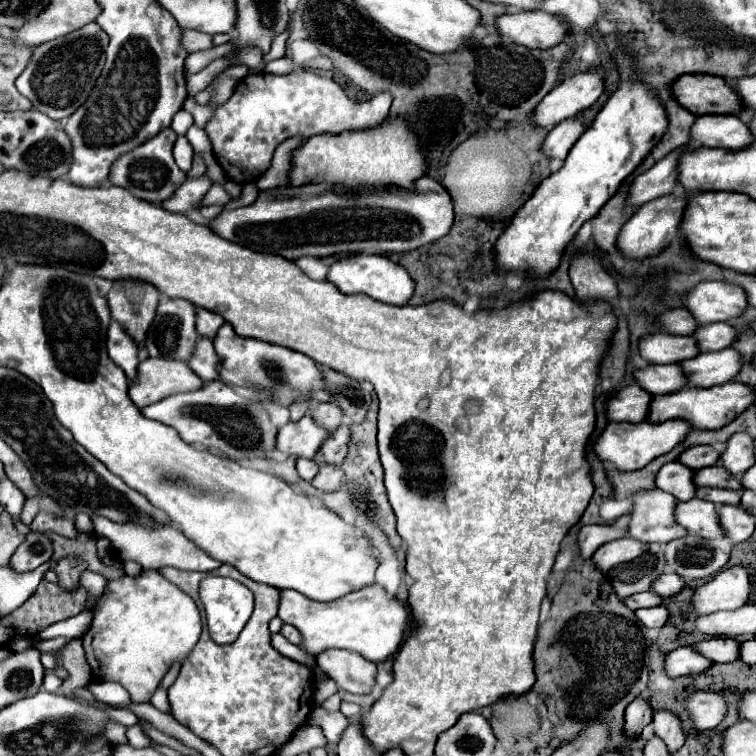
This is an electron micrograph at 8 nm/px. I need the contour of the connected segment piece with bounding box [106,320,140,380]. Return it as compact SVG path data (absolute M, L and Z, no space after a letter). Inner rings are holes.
M112 320L110 328L108 328L106 348L108 348L108 356L112 358L112 362L116 366L120 366L130 380L134 380L136 368L140 364L140 358L138 358L140 348L128 336L128 332L124 332L124 328L120 328L120 324L116 324L116 320Z

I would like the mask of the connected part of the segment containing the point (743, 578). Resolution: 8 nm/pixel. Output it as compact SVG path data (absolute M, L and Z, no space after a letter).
M732 566L716 574L706 584L698 586L692 596L696 616L714 614L720 610L736 610L746 604L750 594L750 578L744 566Z

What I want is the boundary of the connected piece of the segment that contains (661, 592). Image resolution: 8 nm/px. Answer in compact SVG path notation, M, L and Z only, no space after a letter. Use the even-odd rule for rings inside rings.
M662 574L656 578L656 582L652 584L652 592L656 592L662 598L674 596L684 588L684 580L680 580L676 574Z

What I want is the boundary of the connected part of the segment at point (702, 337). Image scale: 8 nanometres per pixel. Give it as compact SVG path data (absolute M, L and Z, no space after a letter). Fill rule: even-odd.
M716 322L716 324L704 324L694 330L692 338L696 340L696 346L700 352L714 352L714 350L724 350L736 340L738 332L728 326L726 322Z

